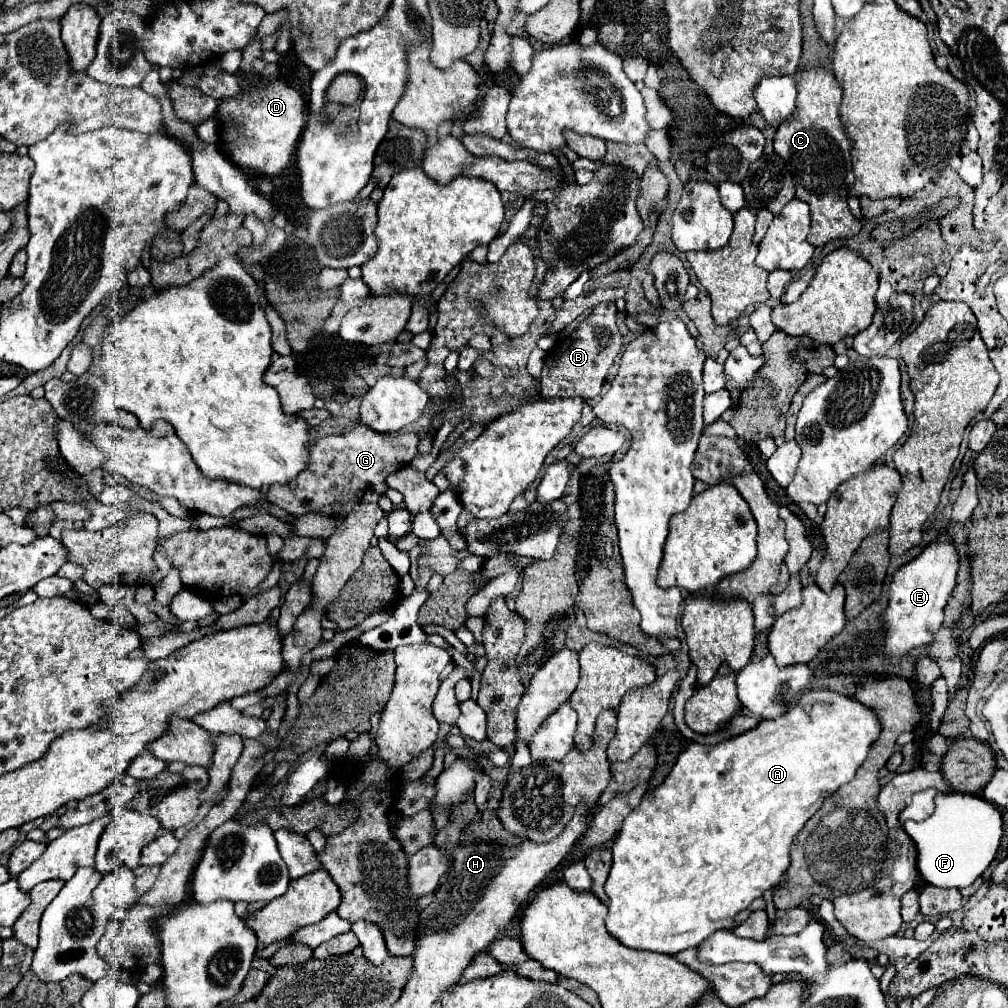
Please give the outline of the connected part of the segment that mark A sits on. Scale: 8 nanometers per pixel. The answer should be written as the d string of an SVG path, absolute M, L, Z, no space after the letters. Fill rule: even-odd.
M809 690L799 698L797 706L793 706L789 710L789 714L779 716L777 720L761 720L757 728L753 728L753 730L749 730L741 736L723 740L715 746L703 746L703 744L691 742L691 746L687 746L685 752L679 754L677 764L673 766L669 776L663 780L663 784L649 790L643 796L641 804L623 820L623 828L613 842L613 848L611 848L613 864L611 864L609 878L605 882L605 892L609 896L609 902L607 902L609 914L605 918L607 932L627 948L663 952L663 954L677 954L681 950L699 946L715 930L731 928L735 914L745 910L755 898L763 896L763 892L769 890L771 886L775 886L777 880L781 880L781 876L787 872L787 868L789 868L789 846L791 846L795 834L821 808L821 804L827 796L831 796L839 786L853 780L855 770L865 762L869 746L879 736L879 730L881 730L881 724L879 724L875 712L869 710L867 706L859 704L857 700L843 696L843 694L837 694L837 692L829 692L829 690Z

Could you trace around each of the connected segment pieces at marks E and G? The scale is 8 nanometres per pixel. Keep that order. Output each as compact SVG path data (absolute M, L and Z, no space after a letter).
M939 536L937 542L929 544L915 560L901 566L893 574L889 588L889 606L883 612L883 618L887 618L885 646L893 662L905 656L911 648L929 644L933 640L933 634L943 624L943 608L953 592L957 568L959 562L955 546L951 544L949 536Z
M357 424L347 434L335 434L319 438L309 446L309 466L289 484L269 486L267 500L277 504L285 512L293 516L309 514L319 510L319 506L333 504L333 502L347 502L359 490L385 482L385 478L401 468L405 468L419 452L417 452L419 436L413 432L393 432L381 434L373 432L365 424Z

